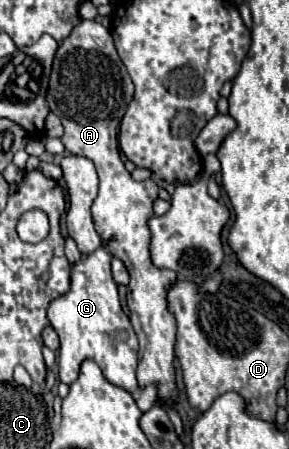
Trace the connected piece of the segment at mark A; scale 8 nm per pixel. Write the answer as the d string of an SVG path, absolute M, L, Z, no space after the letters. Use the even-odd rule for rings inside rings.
M81 20L73 28L71 36L67 36L67 40L63 40L59 44L59 50L57 50L55 60L53 60L49 90L47 90L47 104L49 104L49 110L55 116L59 116L61 124L65 126L65 134L61 138L65 150L71 154L89 158L99 172L99 196L95 198L93 208L91 208L93 224L95 224L97 234L107 244L107 250L111 252L111 256L119 258L131 274L131 280L127 284L127 306L129 306L129 318L133 316L131 324L133 324L135 334L139 338L139 350L137 350L139 386L143 388L147 384L157 384L159 400L175 400L177 388L175 388L175 368L173 368L175 352L173 352L173 348L175 348L177 328L175 328L175 316L169 312L169 304L167 304L167 288L177 280L177 274L171 270L153 266L151 256L149 256L151 234L147 228L147 220L153 216L153 200L159 194L159 186L153 180L143 180L143 182L133 180L131 172L125 168L125 164L121 160L119 142L117 142L117 128L119 128L121 118L123 118L131 100L133 100L133 82L131 82L127 68L121 62L115 46L113 46L113 38L111 38L109 30L103 28L103 24L99 24L97 20Z

